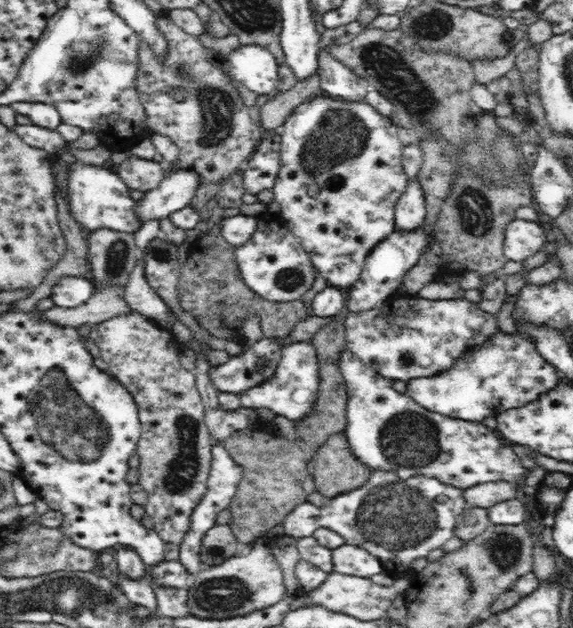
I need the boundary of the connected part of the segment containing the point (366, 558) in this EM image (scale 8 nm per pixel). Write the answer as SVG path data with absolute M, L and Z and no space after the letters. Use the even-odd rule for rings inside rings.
M347 543L332 550L332 570L344 575L368 578L384 572L381 560L364 548Z

